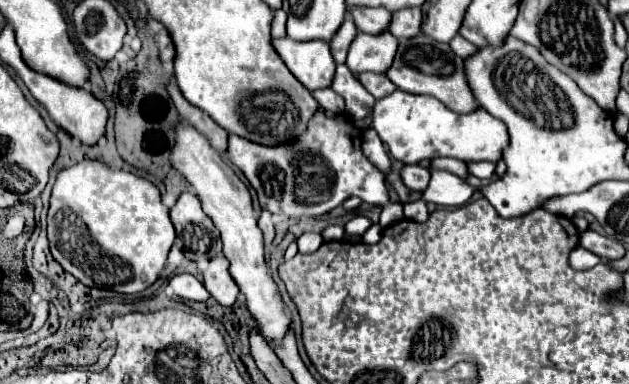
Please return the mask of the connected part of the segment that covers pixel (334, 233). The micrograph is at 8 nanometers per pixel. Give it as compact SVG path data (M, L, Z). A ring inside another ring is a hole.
M330 225L322 233L325 242L342 240L344 235L344 227L339 225Z

